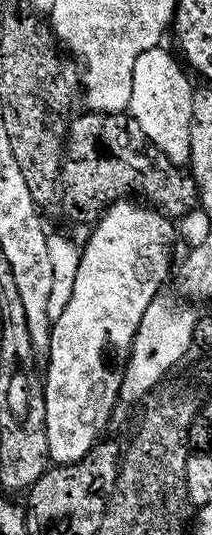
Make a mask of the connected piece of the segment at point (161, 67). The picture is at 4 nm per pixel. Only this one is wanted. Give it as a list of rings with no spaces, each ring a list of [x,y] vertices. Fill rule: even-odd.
[[[155,46],[138,56],[134,63],[134,89],[130,91],[127,113],[132,115],[138,128],[142,128],[145,139],[161,155],[164,153],[163,157],[173,167],[184,168],[189,165],[192,156],[190,128],[194,112],[194,83],[184,75],[185,67],[178,61],[177,55],[172,54],[167,54],[160,46]]]

